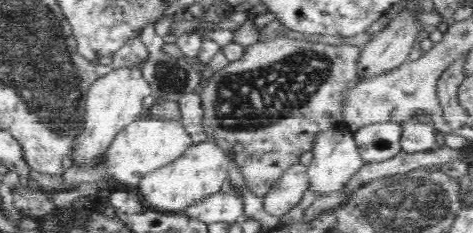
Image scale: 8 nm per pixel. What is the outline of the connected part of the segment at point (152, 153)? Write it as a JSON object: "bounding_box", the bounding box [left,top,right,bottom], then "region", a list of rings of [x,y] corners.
{"bounding_box":[105,115,192,189],"region":[[[149,115],[133,121],[115,138],[105,159],[105,176],[112,177],[117,187],[136,189],[144,175],[156,171],[164,165],[183,157],[183,153],[192,146],[190,136],[181,122],[159,120]]]}

